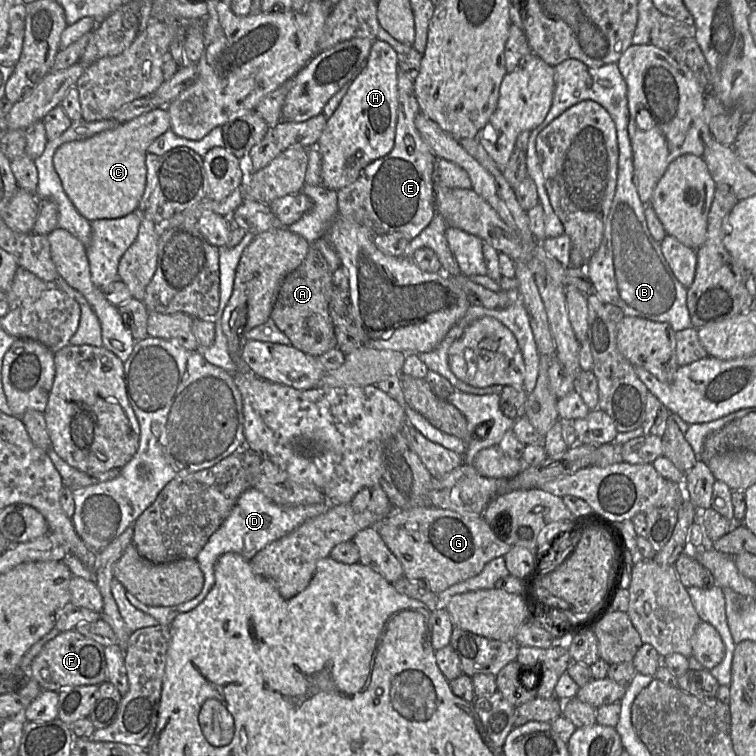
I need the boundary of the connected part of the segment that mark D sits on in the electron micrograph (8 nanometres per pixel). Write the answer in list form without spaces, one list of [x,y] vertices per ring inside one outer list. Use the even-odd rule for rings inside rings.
[[[249,488],[238,498],[235,506],[221,526],[210,536],[207,543],[195,558],[204,574],[202,591],[193,599],[174,606],[149,606],[126,591],[129,602],[142,612],[154,617],[159,625],[169,626],[180,613],[188,612],[198,606],[206,597],[214,584],[214,565],[218,558],[227,552],[240,554],[246,560],[252,558],[267,545],[294,531],[302,523],[315,516],[325,513],[330,508],[328,502],[320,504],[300,504],[282,506],[272,502],[262,492]]]

